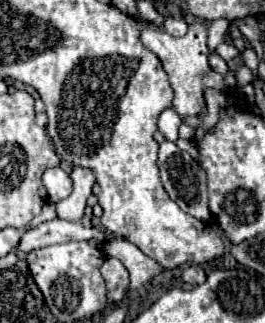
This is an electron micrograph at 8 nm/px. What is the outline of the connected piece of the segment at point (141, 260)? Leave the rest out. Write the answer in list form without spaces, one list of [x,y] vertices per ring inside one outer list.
[[[112,240],[104,244],[106,254],[114,254],[130,272],[130,290],[138,290],[150,284],[156,276],[160,276],[166,268],[160,266],[154,258],[146,256],[136,244],[124,240]]]

